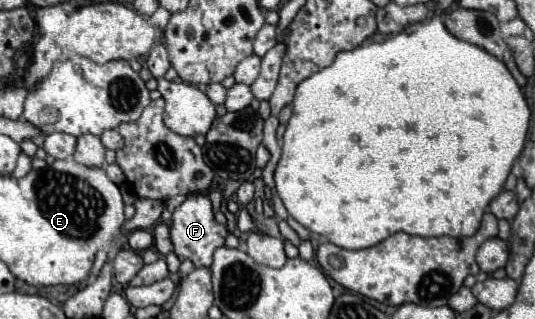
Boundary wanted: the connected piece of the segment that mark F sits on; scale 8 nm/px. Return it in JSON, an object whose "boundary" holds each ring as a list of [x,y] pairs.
{"boundary":[[[198,192],[198,194],[190,194],[186,198],[186,202],[180,204],[174,210],[170,236],[172,236],[172,244],[174,244],[174,254],[180,260],[190,258],[196,268],[202,268],[202,266],[210,266],[212,264],[212,254],[214,254],[214,250],[218,246],[224,246],[224,238],[228,236],[228,230],[226,230],[226,226],[220,226],[214,220],[210,198],[206,194]]]}

